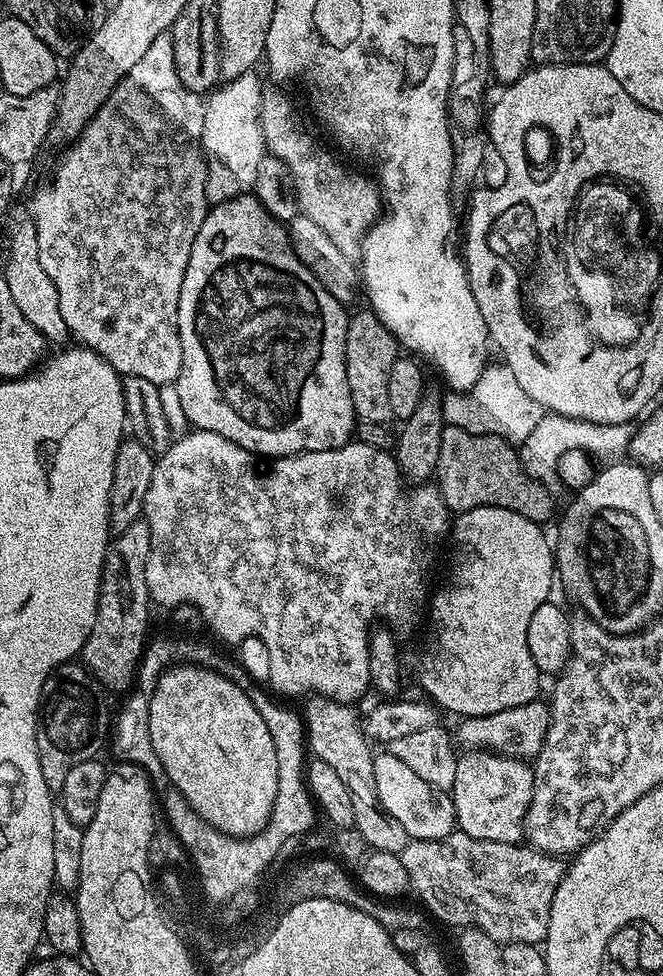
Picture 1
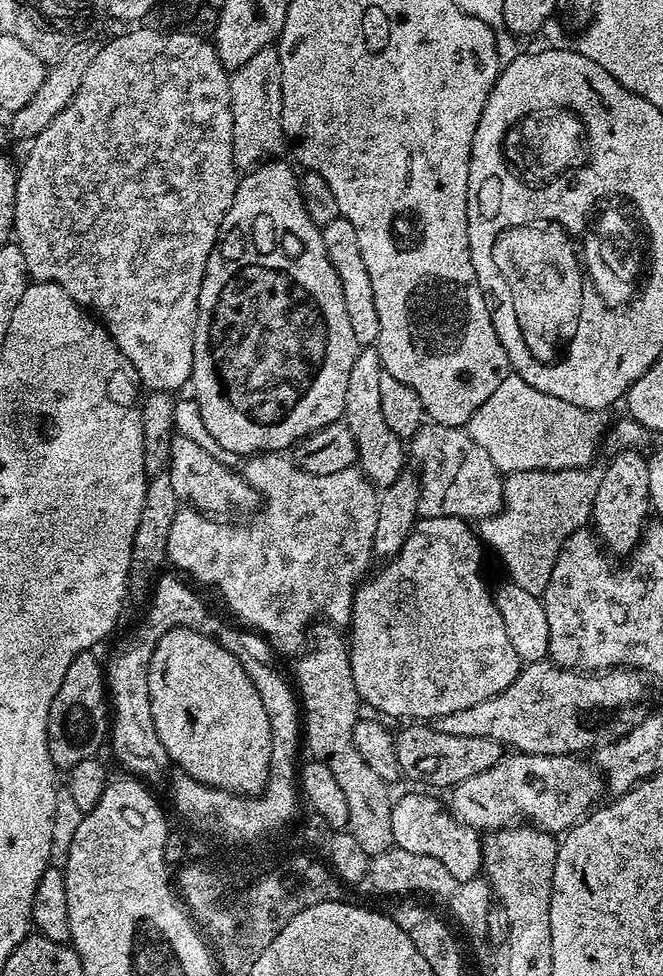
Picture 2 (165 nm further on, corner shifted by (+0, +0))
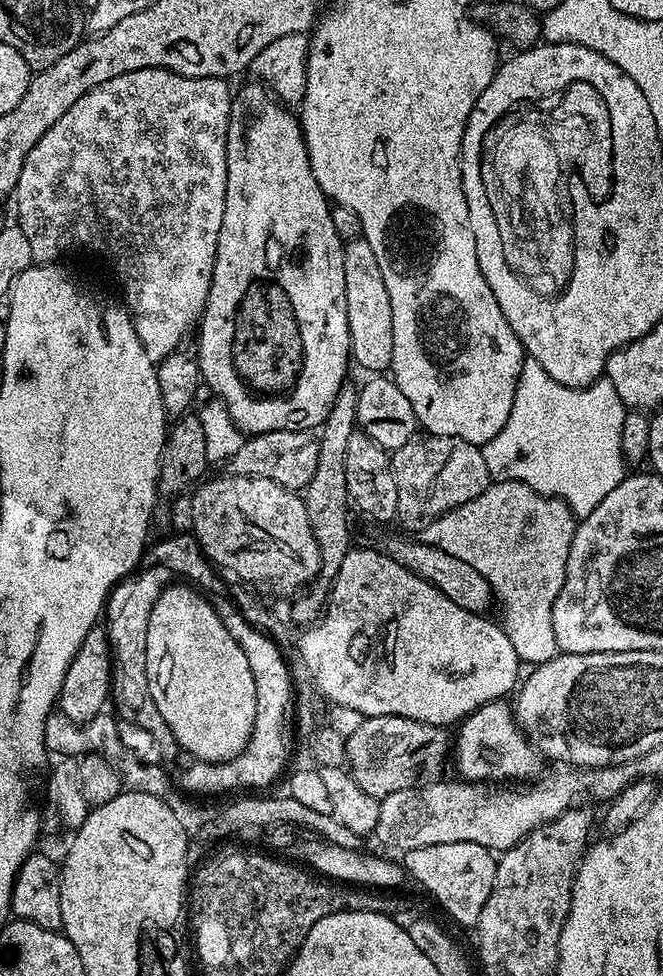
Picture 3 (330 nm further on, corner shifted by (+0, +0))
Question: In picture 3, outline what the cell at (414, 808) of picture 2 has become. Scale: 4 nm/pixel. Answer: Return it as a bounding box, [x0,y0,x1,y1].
[402,842,497,926]

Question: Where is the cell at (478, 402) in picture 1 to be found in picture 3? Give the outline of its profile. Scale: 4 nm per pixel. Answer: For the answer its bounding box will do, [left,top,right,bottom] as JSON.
[482,359,626,516]

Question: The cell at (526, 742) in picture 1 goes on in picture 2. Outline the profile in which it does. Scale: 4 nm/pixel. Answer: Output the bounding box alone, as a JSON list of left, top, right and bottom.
[394,722,502,790]

